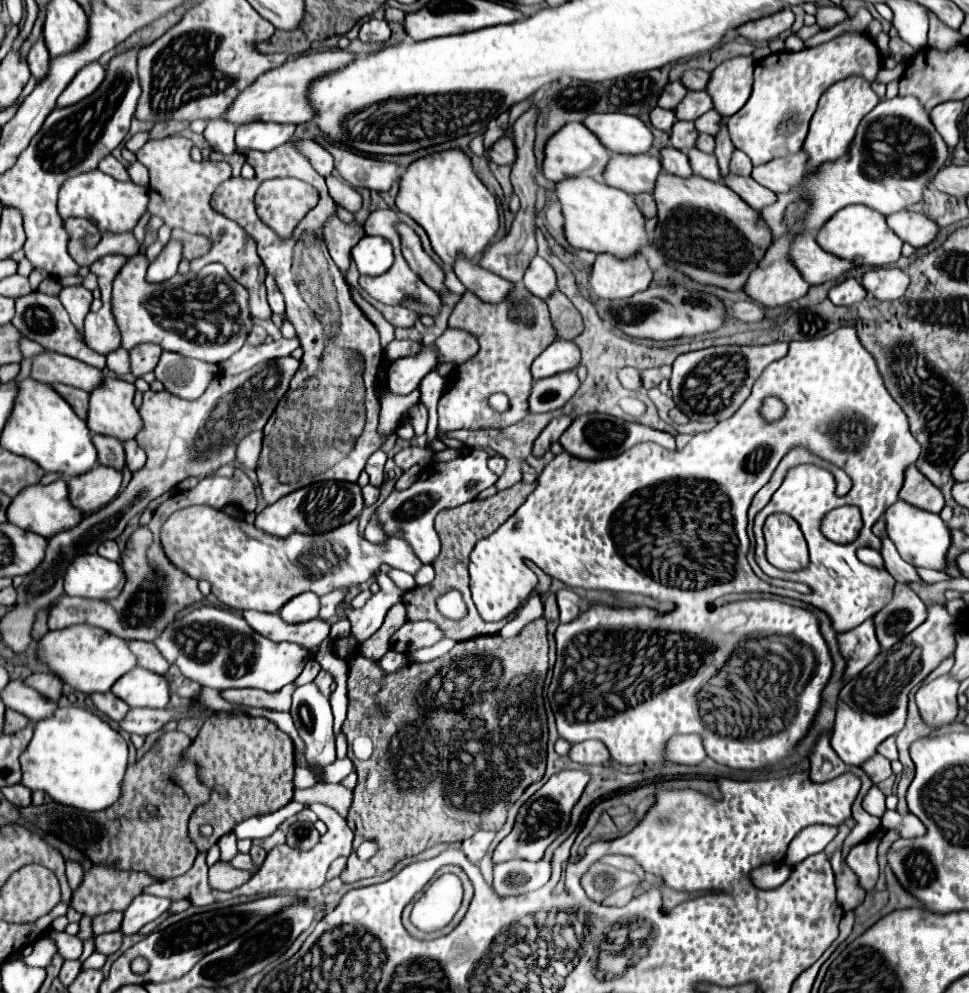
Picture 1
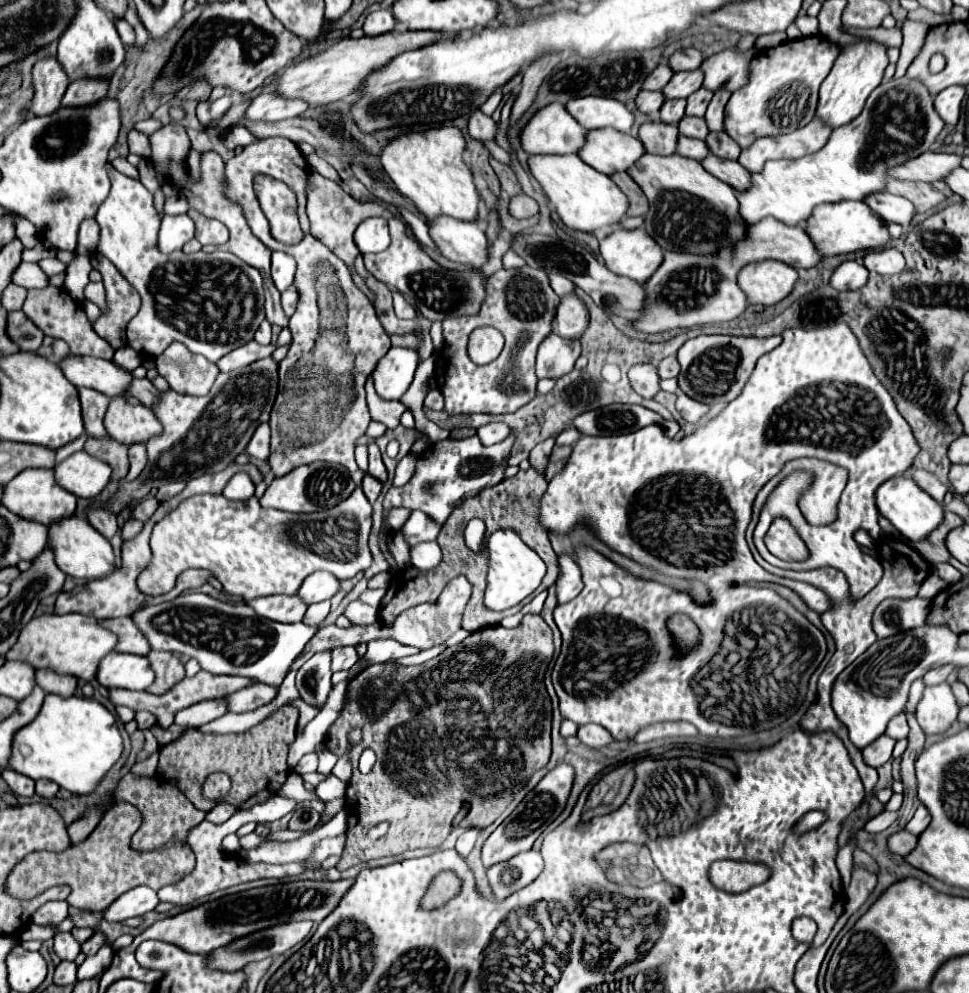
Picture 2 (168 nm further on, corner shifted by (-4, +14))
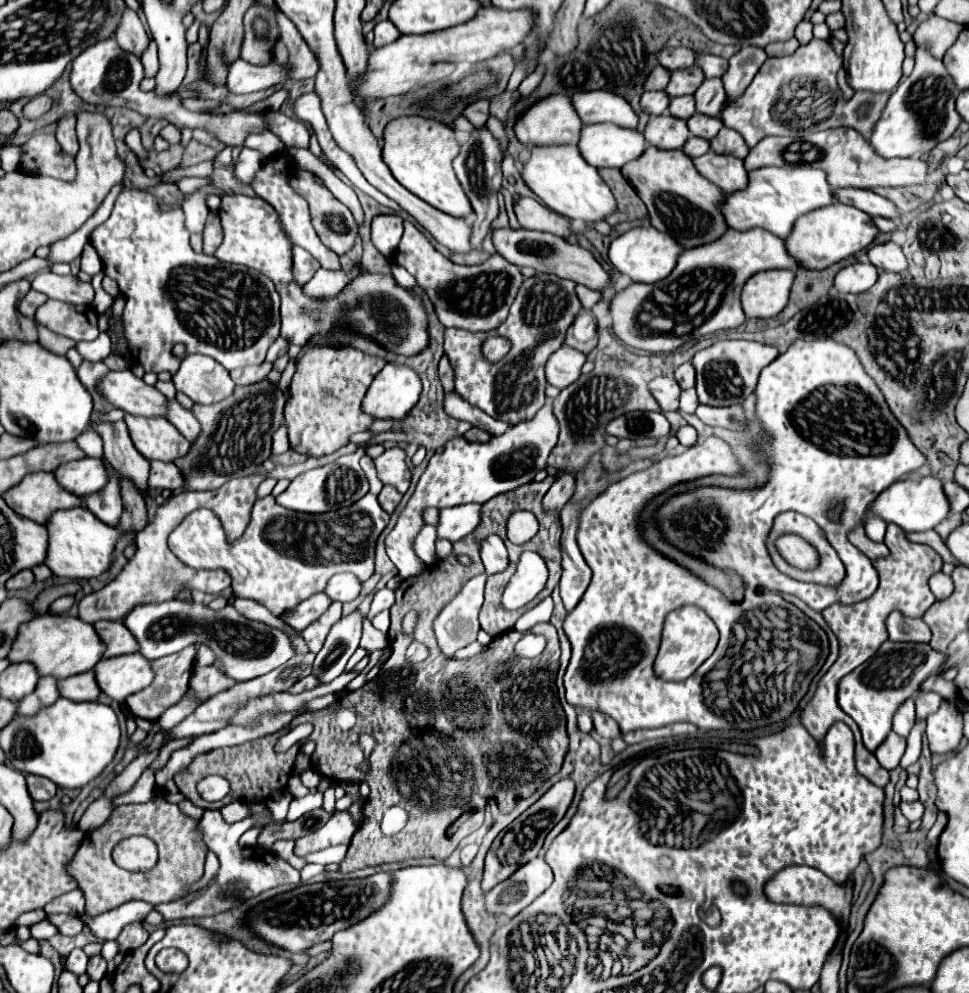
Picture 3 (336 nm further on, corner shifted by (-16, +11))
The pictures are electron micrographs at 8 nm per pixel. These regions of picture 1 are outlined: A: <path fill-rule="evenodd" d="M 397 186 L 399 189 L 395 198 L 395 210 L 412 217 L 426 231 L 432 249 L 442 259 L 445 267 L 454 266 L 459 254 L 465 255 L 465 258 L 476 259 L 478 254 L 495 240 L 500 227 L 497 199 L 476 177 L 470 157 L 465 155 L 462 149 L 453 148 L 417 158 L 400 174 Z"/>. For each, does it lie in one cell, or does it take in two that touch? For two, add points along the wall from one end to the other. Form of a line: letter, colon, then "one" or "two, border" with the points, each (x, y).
A: one

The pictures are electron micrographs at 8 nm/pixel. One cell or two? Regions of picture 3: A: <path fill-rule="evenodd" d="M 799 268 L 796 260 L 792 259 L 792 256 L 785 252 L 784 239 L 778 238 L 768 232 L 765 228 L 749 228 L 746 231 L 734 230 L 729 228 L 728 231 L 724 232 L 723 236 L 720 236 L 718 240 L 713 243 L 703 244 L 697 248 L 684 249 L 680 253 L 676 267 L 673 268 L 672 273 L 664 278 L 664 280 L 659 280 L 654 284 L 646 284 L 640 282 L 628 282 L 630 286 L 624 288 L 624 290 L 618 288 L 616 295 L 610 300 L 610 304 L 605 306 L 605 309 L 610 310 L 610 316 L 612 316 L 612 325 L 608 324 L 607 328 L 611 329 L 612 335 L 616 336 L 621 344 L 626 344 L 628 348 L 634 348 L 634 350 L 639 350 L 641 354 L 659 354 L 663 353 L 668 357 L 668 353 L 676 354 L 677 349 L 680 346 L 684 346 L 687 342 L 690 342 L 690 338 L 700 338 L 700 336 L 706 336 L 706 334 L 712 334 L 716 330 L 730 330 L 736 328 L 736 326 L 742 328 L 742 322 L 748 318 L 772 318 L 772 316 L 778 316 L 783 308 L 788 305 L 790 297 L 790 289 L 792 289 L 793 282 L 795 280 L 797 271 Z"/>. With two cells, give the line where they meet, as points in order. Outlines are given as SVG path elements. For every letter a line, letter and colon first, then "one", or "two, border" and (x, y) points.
A: two, border (794, 271), (791, 268), (770, 268), (754, 273), (741, 287), (738, 298), (745, 316)

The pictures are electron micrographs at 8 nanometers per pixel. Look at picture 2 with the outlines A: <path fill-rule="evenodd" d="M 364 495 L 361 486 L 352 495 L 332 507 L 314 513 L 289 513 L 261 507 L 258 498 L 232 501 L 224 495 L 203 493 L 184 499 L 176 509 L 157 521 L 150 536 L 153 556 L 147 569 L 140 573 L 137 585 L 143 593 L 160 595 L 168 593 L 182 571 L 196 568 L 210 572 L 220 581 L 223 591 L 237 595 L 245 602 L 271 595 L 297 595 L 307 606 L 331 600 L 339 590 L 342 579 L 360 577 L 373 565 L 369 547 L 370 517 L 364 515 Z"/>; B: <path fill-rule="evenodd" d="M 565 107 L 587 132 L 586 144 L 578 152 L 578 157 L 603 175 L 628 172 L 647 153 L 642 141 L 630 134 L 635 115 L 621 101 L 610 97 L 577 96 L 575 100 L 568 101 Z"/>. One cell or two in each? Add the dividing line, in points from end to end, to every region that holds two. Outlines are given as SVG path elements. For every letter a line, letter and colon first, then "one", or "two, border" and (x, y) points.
A: two, border (338, 579), (328, 571), (317, 569), (301, 583), (296, 591), (297, 594)
B: two, border (587, 132), (595, 128), (610, 127), (629, 134)

